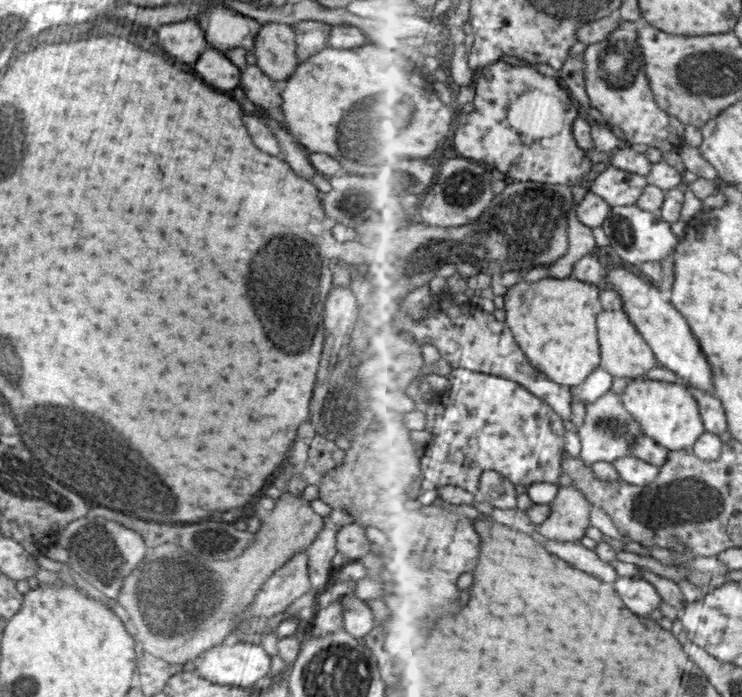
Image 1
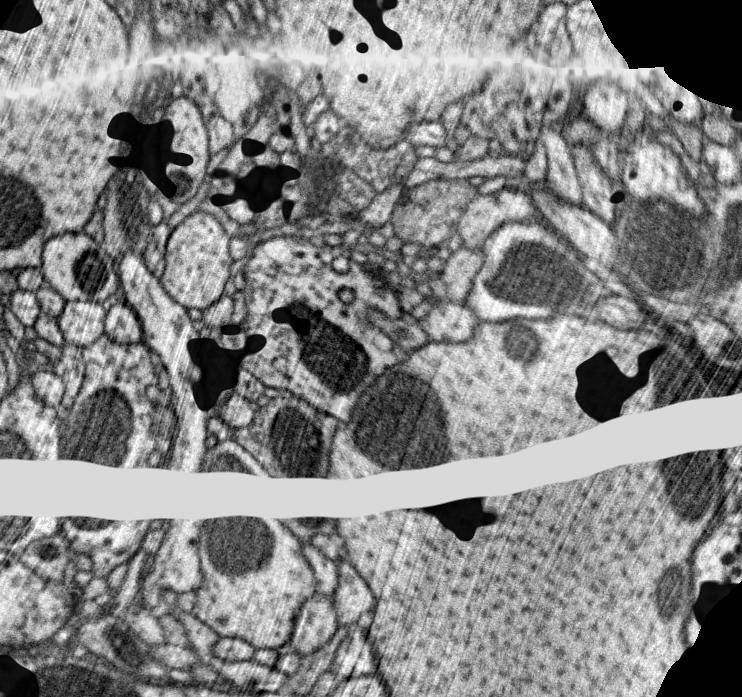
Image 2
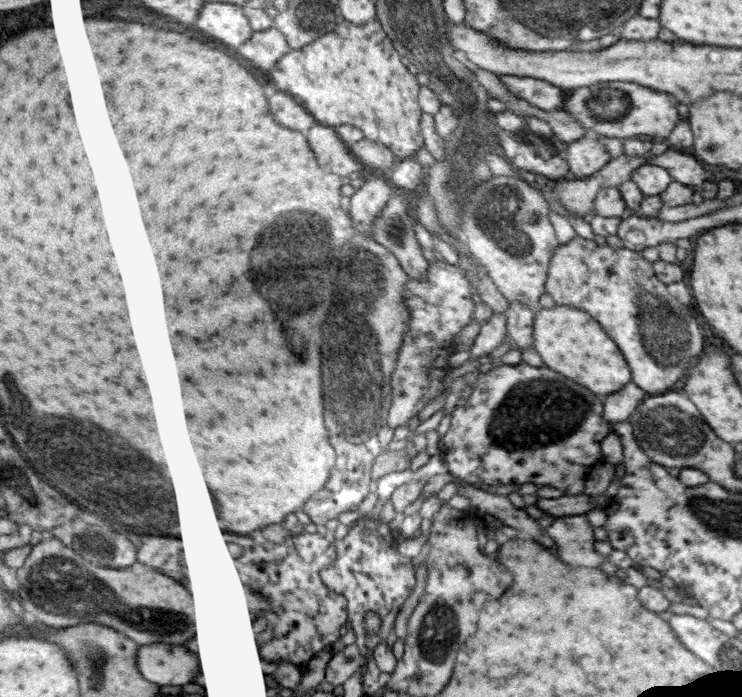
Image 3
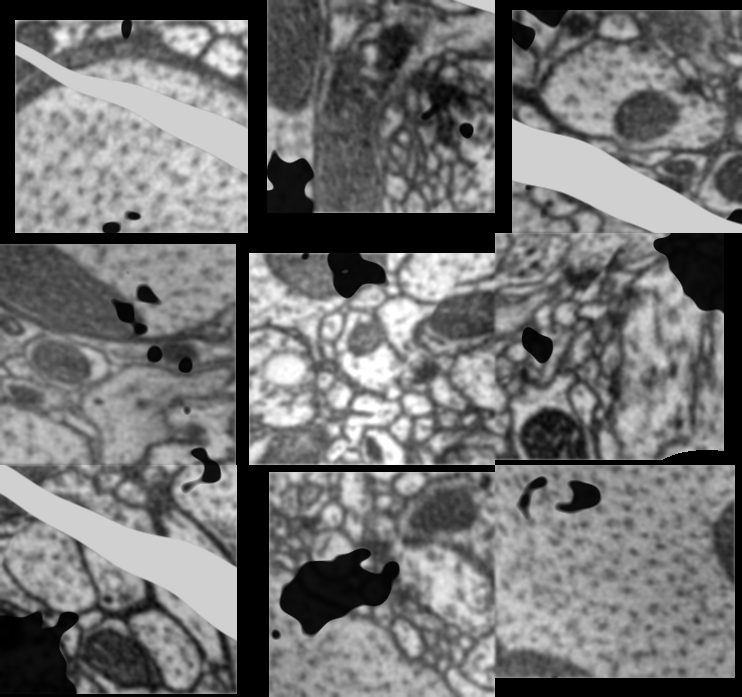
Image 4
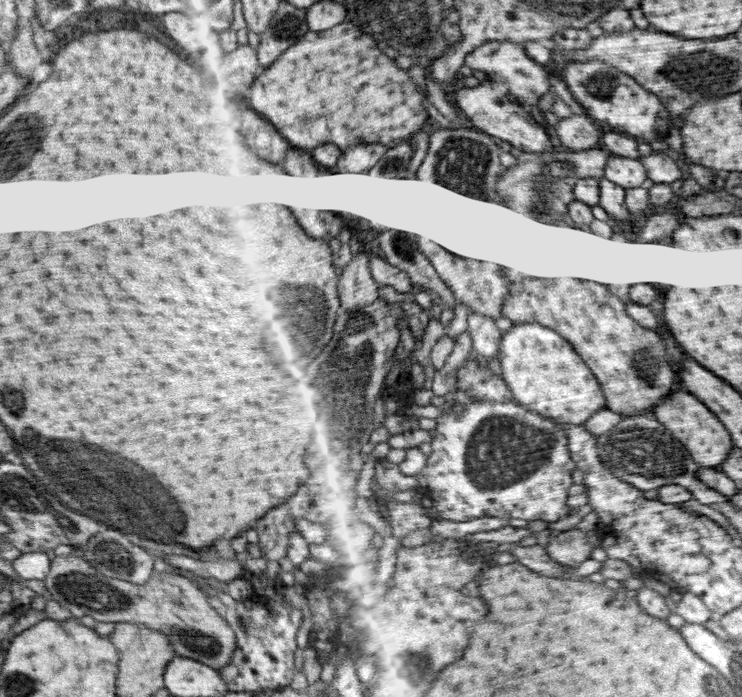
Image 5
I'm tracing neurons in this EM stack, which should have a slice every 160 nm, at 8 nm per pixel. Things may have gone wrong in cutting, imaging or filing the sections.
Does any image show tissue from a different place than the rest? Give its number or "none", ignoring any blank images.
none

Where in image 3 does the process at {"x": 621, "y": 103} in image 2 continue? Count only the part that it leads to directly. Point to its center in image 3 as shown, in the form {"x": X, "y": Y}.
{"x": 168, "y": 665}

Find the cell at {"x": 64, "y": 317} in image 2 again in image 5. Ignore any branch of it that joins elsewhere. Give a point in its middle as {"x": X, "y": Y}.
{"x": 621, "y": 172}

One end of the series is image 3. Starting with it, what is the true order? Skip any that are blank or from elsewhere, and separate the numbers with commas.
3, 5, 4, 1, 2

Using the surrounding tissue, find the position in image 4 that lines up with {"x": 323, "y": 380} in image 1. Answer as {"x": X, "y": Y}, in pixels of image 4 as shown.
{"x": 327, "y": 147}

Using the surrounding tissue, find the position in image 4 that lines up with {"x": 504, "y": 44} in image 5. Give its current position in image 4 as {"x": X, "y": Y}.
{"x": 268, "y": 327}

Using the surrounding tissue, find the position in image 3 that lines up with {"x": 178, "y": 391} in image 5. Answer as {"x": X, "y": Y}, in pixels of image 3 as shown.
{"x": 189, "y": 359}

